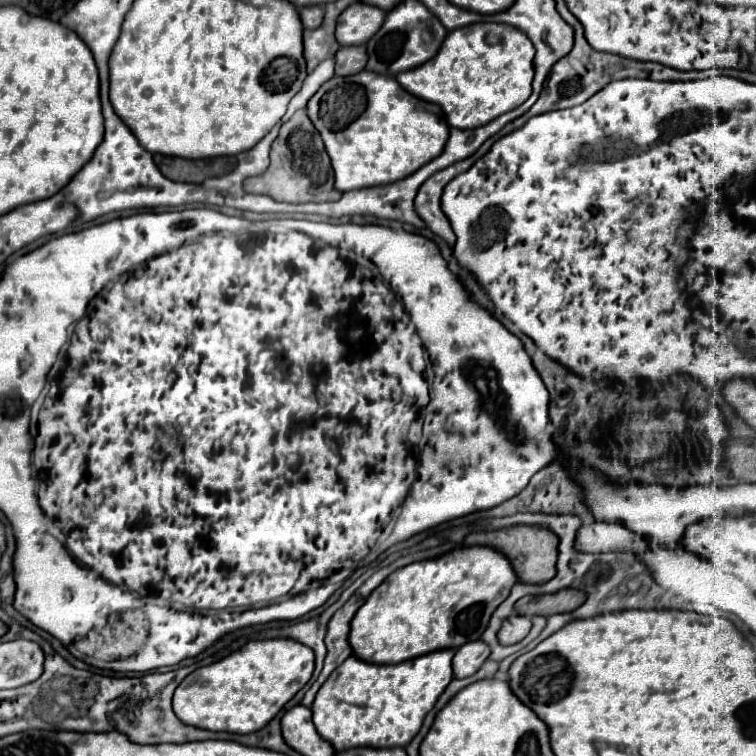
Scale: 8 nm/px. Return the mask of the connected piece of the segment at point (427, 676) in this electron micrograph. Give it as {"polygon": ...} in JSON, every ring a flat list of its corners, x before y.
{"polygon":[[437,650,401,664,375,666,355,656,347,658,319,688,311,706,319,736,337,752,357,746,405,748,419,732,423,718,453,680,451,658,455,650]]}

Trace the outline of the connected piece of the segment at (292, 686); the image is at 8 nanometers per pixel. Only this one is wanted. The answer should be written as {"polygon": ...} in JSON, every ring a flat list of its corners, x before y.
{"polygon":[[287,638,249,642,231,656,191,672,173,694,173,712,187,726,211,732,251,734,267,726,311,680,311,674,313,650,307,646]]}

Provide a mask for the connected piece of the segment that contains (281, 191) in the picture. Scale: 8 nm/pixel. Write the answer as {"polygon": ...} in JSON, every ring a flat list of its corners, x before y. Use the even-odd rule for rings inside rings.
{"polygon":[[297,110,289,122,281,126,277,140,271,146,271,164,265,174,245,180,249,194,267,194,277,202,329,202,339,200,341,192,333,186,333,168,323,146,323,140,305,110]]}

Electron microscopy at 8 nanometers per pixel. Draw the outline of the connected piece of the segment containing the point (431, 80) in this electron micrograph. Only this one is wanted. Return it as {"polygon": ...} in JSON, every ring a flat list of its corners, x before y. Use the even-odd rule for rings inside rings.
{"polygon":[[479,22,465,28,457,28,449,32,439,48,439,52,425,64,397,74,397,82,413,96,421,100,429,100,443,108,445,120,453,128,479,128,493,118,521,106,531,94,533,82,533,56,535,48,531,40,515,26,509,24,493,24,493,22]]}

